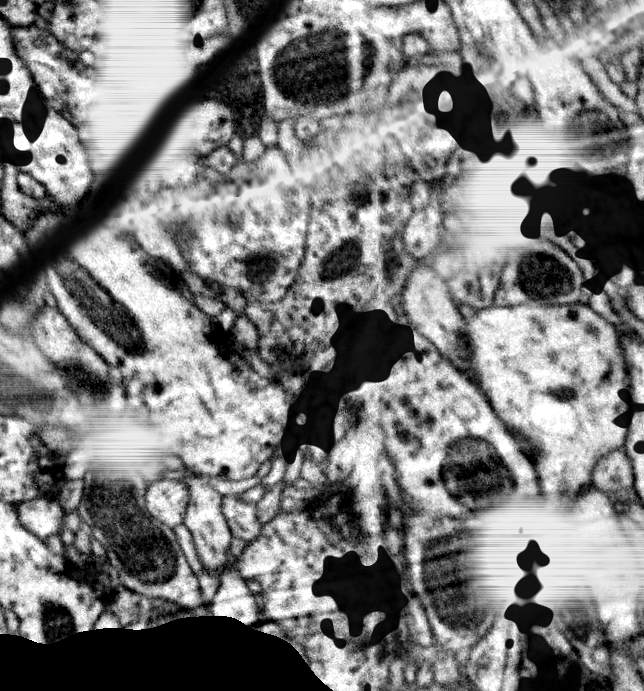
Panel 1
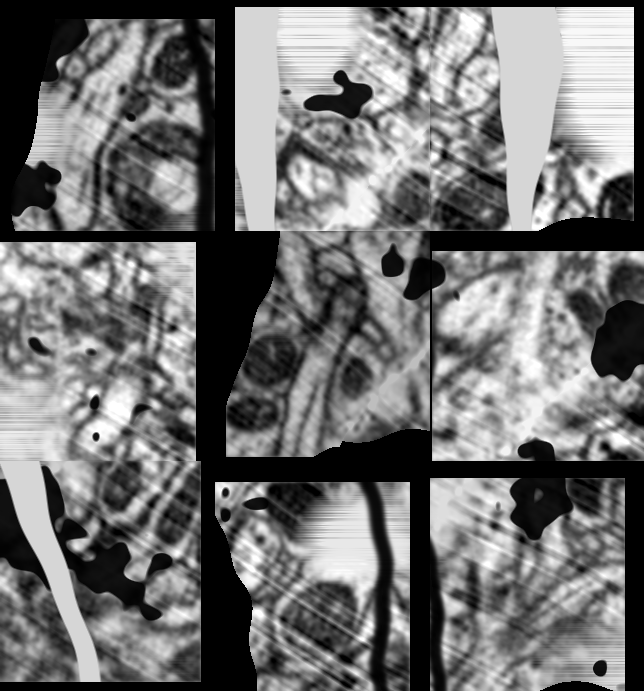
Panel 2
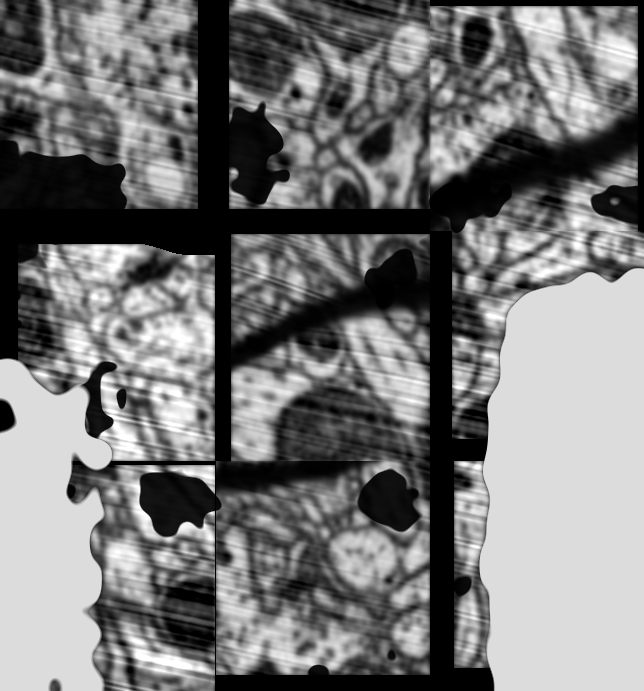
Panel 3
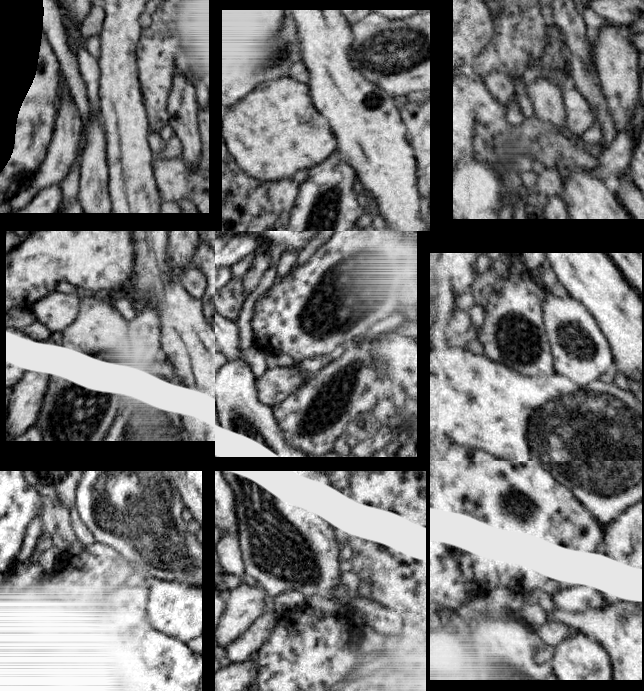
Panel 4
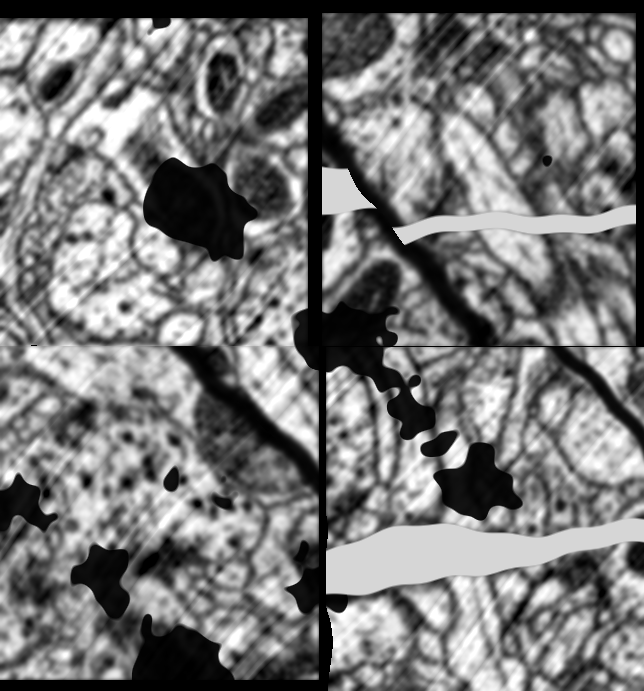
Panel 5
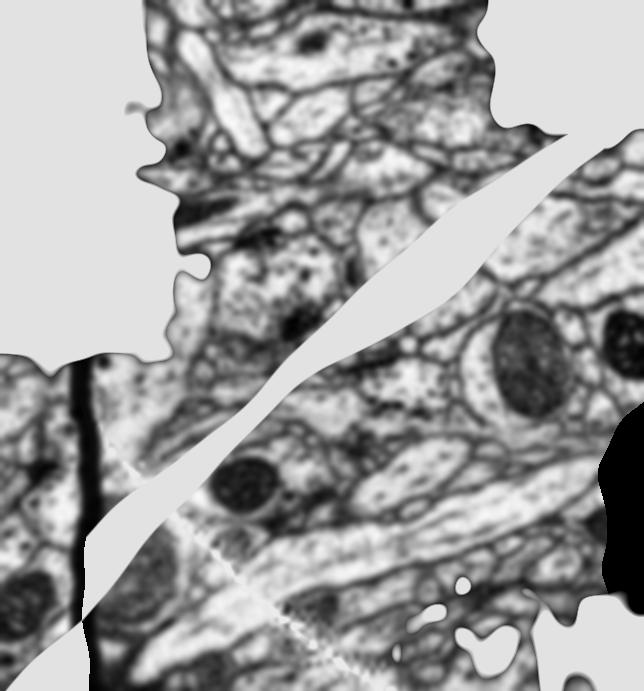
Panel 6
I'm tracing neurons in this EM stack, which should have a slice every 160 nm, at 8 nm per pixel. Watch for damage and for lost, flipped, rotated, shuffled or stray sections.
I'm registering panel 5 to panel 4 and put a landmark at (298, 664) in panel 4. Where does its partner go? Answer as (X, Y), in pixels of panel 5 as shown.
(277, 312)

